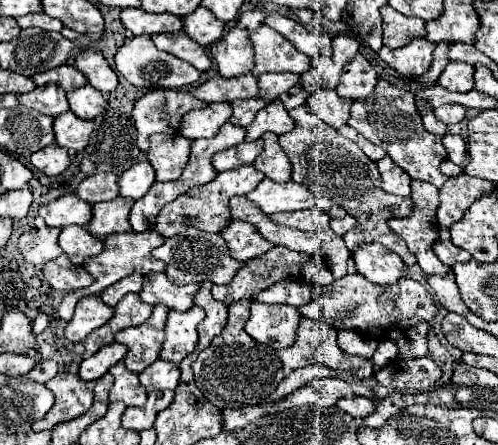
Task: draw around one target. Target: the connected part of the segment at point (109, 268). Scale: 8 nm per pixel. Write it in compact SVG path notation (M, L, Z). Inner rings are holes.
M145 230L145 232L139 232L139 234L137 232L123 232L123 234L107 236L105 242L103 242L105 244L103 252L99 256L91 256L89 260L83 262L83 266L89 270L89 274L95 278L95 282L89 288L85 288L85 290L65 294L61 306L57 308L59 318L63 318L67 322L73 316L73 310L75 310L75 304L77 304L79 298L83 298L87 294L99 294L107 286L111 286L111 284L119 282L121 278L133 274L133 270L139 272L139 274L143 274L143 276L151 274L151 272L165 272L165 262L161 262L161 260L157 260L157 258L151 256L151 250L157 248L157 246L161 246L163 242L165 242L165 238L157 230Z

